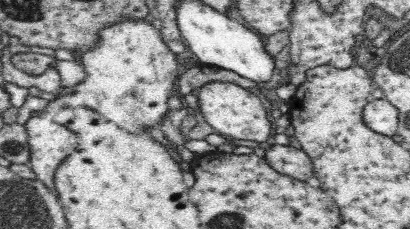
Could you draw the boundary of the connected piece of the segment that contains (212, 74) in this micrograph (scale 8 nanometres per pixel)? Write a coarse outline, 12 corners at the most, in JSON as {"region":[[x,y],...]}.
{"region":[[207,64],[177,77],[178,95],[194,94],[205,81],[232,81],[245,89],[256,82]]}

